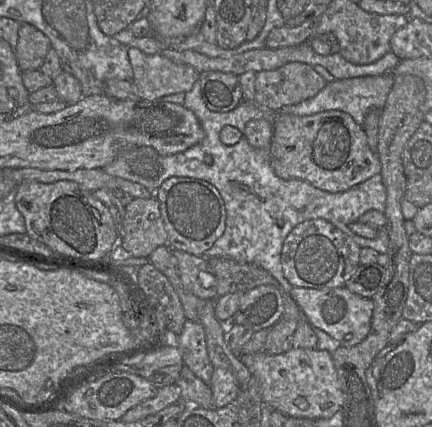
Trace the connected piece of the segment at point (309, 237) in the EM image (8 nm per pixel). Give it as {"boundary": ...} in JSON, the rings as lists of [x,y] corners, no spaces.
{"boundary":[[[323,218],[309,219],[297,224],[283,242],[281,264],[285,278],[293,287],[314,289],[345,286],[348,277],[360,265],[361,247],[347,234]]]}

